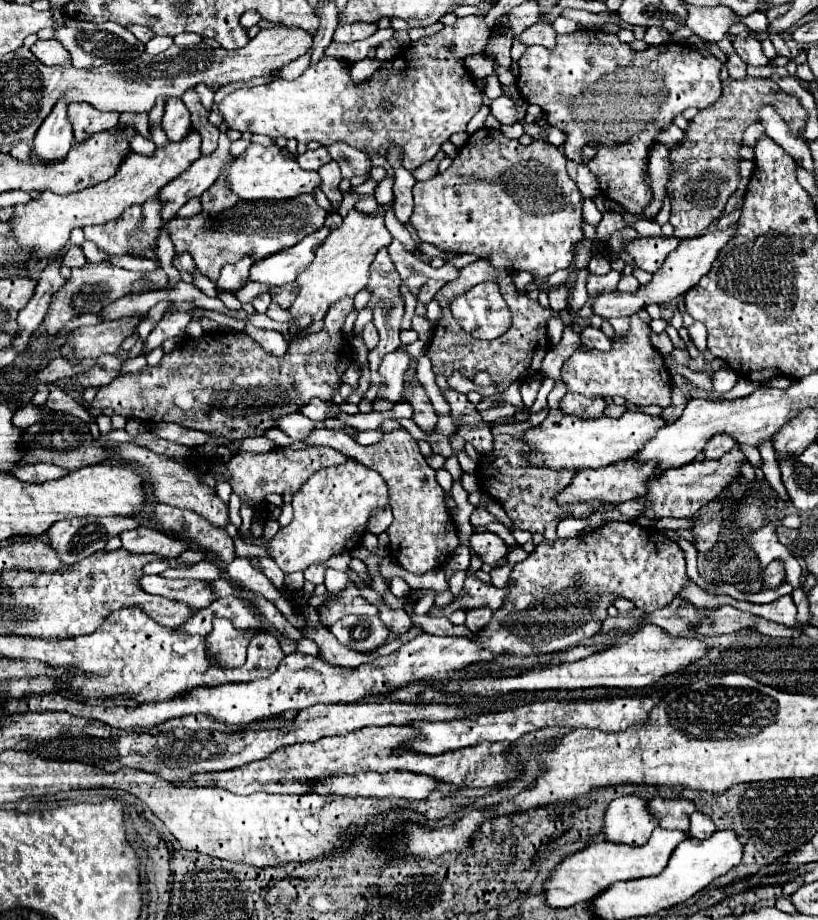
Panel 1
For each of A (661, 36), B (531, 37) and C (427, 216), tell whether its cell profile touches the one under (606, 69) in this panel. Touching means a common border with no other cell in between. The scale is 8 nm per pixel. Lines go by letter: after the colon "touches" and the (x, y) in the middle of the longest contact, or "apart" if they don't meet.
A: touches (661, 43)
B: touches (545, 46)
C: touches (564, 153)

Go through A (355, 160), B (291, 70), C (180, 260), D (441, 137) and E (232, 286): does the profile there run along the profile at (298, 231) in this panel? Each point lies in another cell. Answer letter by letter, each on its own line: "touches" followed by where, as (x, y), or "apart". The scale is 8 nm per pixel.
A: apart
B: apart
C: touches (191, 256)
D: apart
E: touches (239, 259)

